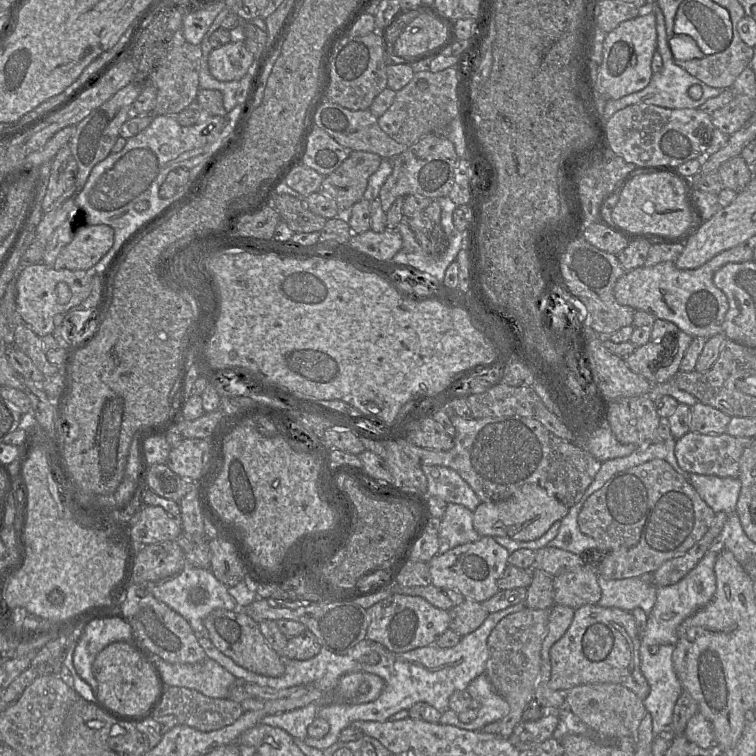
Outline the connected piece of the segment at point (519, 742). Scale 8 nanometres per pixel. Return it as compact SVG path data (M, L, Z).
M547 711L538 720L521 721L508 740L522 754L532 754L536 746L553 736L558 723L558 712Z

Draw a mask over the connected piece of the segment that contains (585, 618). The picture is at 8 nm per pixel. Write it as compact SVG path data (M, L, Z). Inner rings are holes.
M597 604L574 609L569 628L549 651L549 687L567 692L583 684L614 683L628 688L644 701L650 686L640 669L640 643L631 612L614 607L605 608Z

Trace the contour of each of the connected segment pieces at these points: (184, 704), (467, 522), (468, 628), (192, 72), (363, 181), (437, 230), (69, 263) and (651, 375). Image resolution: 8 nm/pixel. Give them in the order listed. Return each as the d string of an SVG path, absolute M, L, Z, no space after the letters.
M167 686L153 719L174 715L179 724L211 732L233 724L243 713L241 704L230 699L210 698L185 687Z
M447 503L438 532L437 554L443 554L456 546L481 538L473 526L473 513L461 504Z
M465 599L461 604L451 608L448 613L448 628L461 637L480 627L489 614L481 603L470 599Z
M186 42L182 46L173 47L163 62L149 75L150 84L157 89L156 105L153 116L179 114L196 100L199 91L199 71L202 50L200 45Z
M352 151L331 174L325 176L320 190L337 203L341 213L363 198L369 177L378 169L382 158L374 153Z
M437 199L415 214L405 218L426 257L442 257L448 249L448 239L441 226L441 207Z
M88 225L74 235L72 241L59 253L53 268L55 270L92 270L114 244L114 230L108 225Z
M679 330L674 337L665 336L661 342L649 341L636 347L624 360L633 372L651 384L664 383L680 371L680 363L692 339L692 336Z

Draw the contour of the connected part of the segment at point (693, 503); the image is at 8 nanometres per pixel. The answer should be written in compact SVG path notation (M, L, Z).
M653 459L641 465L634 466L622 472L615 474L609 479L602 488L593 493L584 503L579 515L578 525L580 531L592 537L598 543L596 553L588 557L583 555L584 560L590 565L595 565L597 568L598 576L602 576L609 580L619 580L632 577L640 577L642 575L651 575L656 571L664 562L672 558L684 555L691 547L693 547L709 530L715 512L703 501L694 487L685 479L681 474L676 472L674 468L665 460Z

